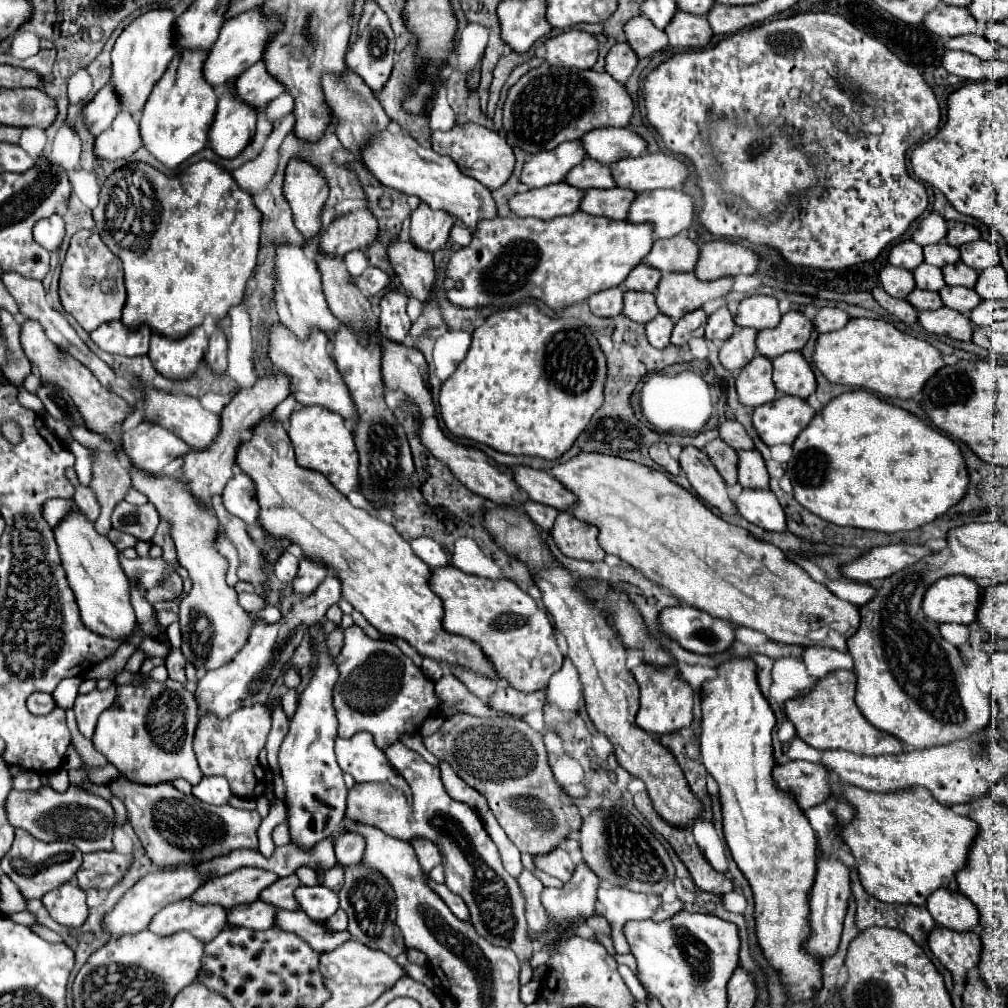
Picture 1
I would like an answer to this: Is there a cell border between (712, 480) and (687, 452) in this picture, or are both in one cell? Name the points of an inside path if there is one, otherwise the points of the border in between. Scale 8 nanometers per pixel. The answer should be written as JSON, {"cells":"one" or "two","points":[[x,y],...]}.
{"cells":"one","points":[[694,470]]}

